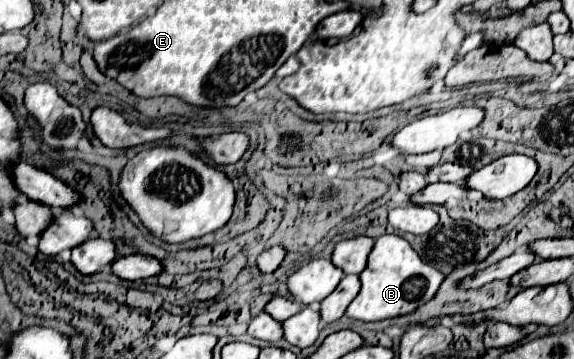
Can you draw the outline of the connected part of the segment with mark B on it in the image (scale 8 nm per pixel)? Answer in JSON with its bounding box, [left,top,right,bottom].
[346,235,444,321]

